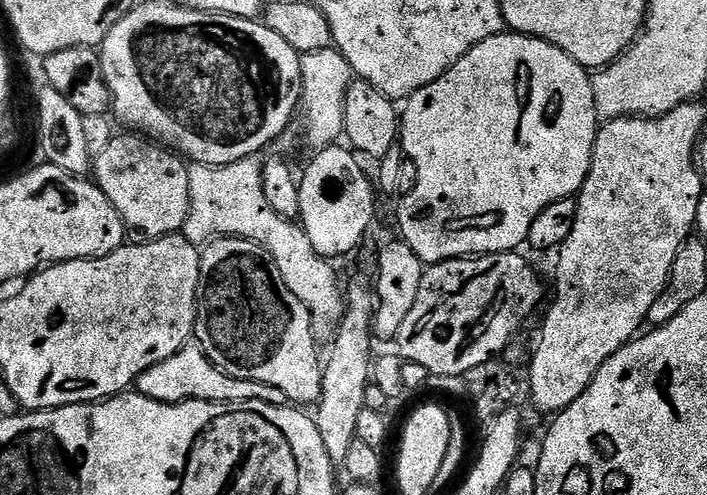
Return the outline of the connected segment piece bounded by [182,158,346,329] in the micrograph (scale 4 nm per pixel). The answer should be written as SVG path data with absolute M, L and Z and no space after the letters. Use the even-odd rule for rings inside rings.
M249 158L233 164L188 164L190 210L182 234L190 243L200 246L217 238L252 240L265 248L280 268L286 286L312 313L313 321L324 328L339 325L346 311L346 296L332 269L331 259L319 256L299 223L282 218L270 210L262 182L262 164Z

